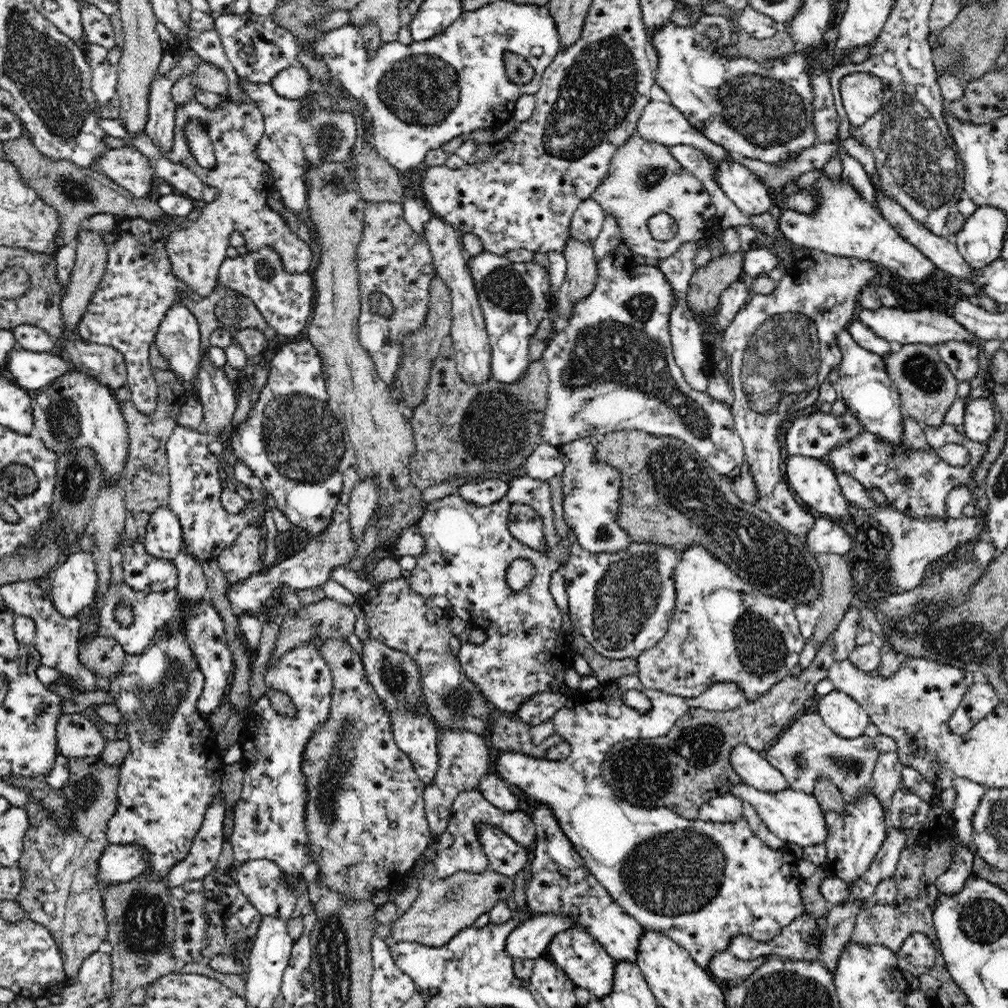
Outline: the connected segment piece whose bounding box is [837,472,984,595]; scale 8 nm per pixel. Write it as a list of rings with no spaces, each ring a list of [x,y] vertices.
[[[837,472],[837,479],[843,495],[850,503],[854,502],[856,506],[866,508],[882,526],[888,528],[893,547],[887,555],[888,570],[890,574],[890,586],[887,588],[888,594],[897,595],[905,591],[917,588],[923,579],[925,579],[926,568],[932,560],[952,555],[950,550],[954,550],[958,544],[972,540],[974,536],[978,537],[984,530],[982,517],[978,518],[960,518],[952,517],[946,522],[942,520],[914,520],[914,517],[906,512],[900,512],[898,508],[878,508],[871,495],[866,496],[866,488],[863,487],[855,478],[849,474]]]

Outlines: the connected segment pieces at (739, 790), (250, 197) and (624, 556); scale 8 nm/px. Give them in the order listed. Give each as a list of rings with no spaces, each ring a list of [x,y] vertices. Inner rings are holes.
[[[745,783],[732,787],[730,793],[752,805],[770,832],[773,832],[780,840],[785,841],[787,845],[793,843],[804,848],[827,843],[828,826],[824,823],[827,814],[813,795],[790,788],[780,790],[776,794],[769,794]]]
[[[228,92],[222,94],[221,98],[222,98],[222,102],[220,102],[220,108],[214,108],[214,110],[204,107],[202,104],[198,103],[195,99],[190,100],[190,102],[186,102],[186,104],[184,104],[184,108],[183,106],[178,106],[175,112],[176,122],[175,122],[175,127],[174,127],[175,131],[174,131],[173,145],[169,153],[165,152],[164,154],[162,154],[166,159],[168,159],[170,162],[173,162],[174,164],[184,165],[186,168],[192,169],[195,172],[195,175],[198,176],[198,178],[200,178],[200,180],[205,184],[206,188],[214,187],[215,189],[219,191],[218,196],[213,201],[203,204],[202,212],[200,213],[200,216],[192,224],[190,224],[188,228],[178,229],[172,232],[172,234],[168,236],[168,240],[166,240],[166,253],[168,253],[168,257],[170,257],[170,267],[172,267],[172,271],[174,271],[174,274],[176,274],[176,278],[186,283],[186,287],[188,287],[188,292],[190,294],[190,299],[195,299],[195,300],[201,300],[202,298],[207,298],[208,296],[210,296],[210,293],[216,288],[217,274],[218,274],[220,265],[222,264],[222,261],[224,259],[228,258],[226,256],[226,250],[228,250],[230,234],[232,234],[232,232],[236,232],[236,230],[244,237],[244,240],[245,240],[245,244],[244,244],[242,251],[258,252],[258,250],[260,250],[262,246],[271,246],[272,248],[275,248],[276,252],[280,253],[280,256],[282,256],[283,267],[286,268],[288,272],[294,273],[294,272],[304,272],[306,270],[309,270],[308,268],[310,268],[310,262],[314,260],[315,248],[312,245],[308,244],[307,242],[300,240],[291,231],[291,228],[287,225],[285,220],[283,220],[283,218],[279,214],[276,214],[267,205],[267,198],[270,196],[272,190],[275,190],[275,185],[273,182],[274,178],[272,178],[271,176],[272,172],[270,170],[270,167],[265,162],[258,160],[257,156],[255,155],[256,145],[258,144],[258,141],[260,140],[260,138],[262,138],[262,135],[264,134],[264,131],[265,131],[263,114],[260,113],[260,110],[258,110],[258,107],[256,107],[255,104],[252,102],[242,102],[242,104],[237,104],[237,102],[235,102],[234,100],[231,100]],[[190,119],[199,119],[201,122],[205,124],[207,132],[212,140],[215,159],[217,162],[214,168],[207,169],[207,168],[204,168],[203,166],[200,166],[196,162],[196,159],[193,157],[193,154],[190,153],[188,143],[186,142],[186,137],[184,137],[184,126]]]
[[[569,530],[571,559],[565,564],[564,577],[568,594],[568,614],[574,628],[594,647],[594,650],[612,659],[636,660],[640,653],[664,638],[672,622],[676,606],[675,570],[680,556],[672,547],[654,543],[632,541],[630,547],[622,551],[592,554],[584,550]]]

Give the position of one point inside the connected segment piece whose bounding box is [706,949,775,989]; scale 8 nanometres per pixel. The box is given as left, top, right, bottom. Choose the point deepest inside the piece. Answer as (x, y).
(725, 968)

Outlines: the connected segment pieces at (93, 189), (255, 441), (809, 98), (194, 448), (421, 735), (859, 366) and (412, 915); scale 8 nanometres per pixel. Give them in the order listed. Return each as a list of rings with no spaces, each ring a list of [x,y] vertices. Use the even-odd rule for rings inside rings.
[[[26,136],[3,143],[4,158],[16,165],[22,179],[38,193],[46,204],[59,212],[60,228],[58,246],[63,247],[76,239],[81,222],[93,214],[114,214],[120,218],[142,217],[148,221],[159,221],[168,214],[157,205],[154,197],[136,198],[123,186],[94,168],[84,168],[69,160],[52,160],[36,150],[31,139]]]
[[[309,341],[282,346],[272,355],[266,386],[256,403],[251,406],[249,417],[230,436],[230,449],[260,478],[267,492],[272,494],[277,507],[292,524],[307,530],[309,538],[327,531],[343,486],[343,472],[353,466],[354,448],[350,443],[344,415],[327,393],[322,359]]]
[[[704,14],[689,27],[668,21],[648,35],[651,46],[657,52],[656,84],[668,94],[672,105],[684,114],[690,124],[714,144],[722,145],[732,154],[780,167],[815,143],[814,91],[810,84],[813,62],[810,53],[797,49],[769,61],[755,61],[744,56],[726,57],[718,48],[734,46],[739,35],[730,27],[729,18],[724,16]],[[710,26],[718,26],[721,30],[721,36],[715,42],[704,35]]]
[[[175,428],[167,443],[167,461],[170,464],[170,492],[168,506],[180,519],[183,528],[184,550],[200,562],[216,559],[237,536],[254,522],[264,517],[264,504],[256,500],[247,502],[238,514],[230,514],[221,503],[220,478],[216,474],[218,459],[209,448],[210,438],[202,430]]]
[[[369,637],[363,645],[363,667],[369,683],[379,696],[382,705],[390,710],[391,729],[395,743],[402,752],[410,757],[420,781],[430,786],[438,768],[437,730],[428,715],[420,715],[416,708],[420,706],[420,669],[410,655],[386,646],[379,640]]]
[[[847,330],[840,332],[837,344],[842,353],[838,369],[840,377],[836,384],[838,396],[843,398],[847,408],[860,420],[860,426],[866,432],[880,436],[886,443],[893,444],[894,448],[904,448],[899,392],[888,375],[884,358],[859,346]]]
[[[490,868],[478,873],[458,871],[452,874],[452,876],[443,879],[436,877],[436,881],[430,884],[428,890],[419,892],[419,895],[408,907],[407,912],[404,912],[400,918],[393,920],[389,938],[393,942],[412,941],[431,945],[434,948],[444,946],[458,932],[473,926],[474,922],[484,915],[484,912],[490,912],[496,903],[506,902],[508,896],[513,896],[512,892],[514,892],[513,878],[502,876],[499,872],[494,872]]]

